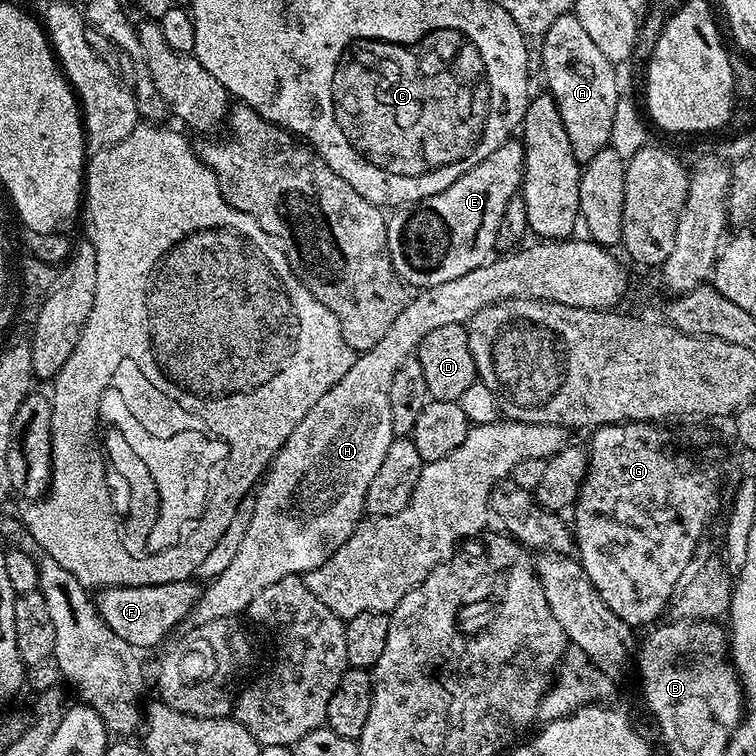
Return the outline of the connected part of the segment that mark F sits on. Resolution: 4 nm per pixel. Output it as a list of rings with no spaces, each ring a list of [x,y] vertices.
[[[191,579],[176,580],[173,584],[151,584],[150,586],[105,587],[100,597],[95,597],[96,612],[122,638],[125,645],[136,648],[152,648],[168,636],[172,623],[179,616],[197,607],[202,591],[201,585],[192,584]]]

